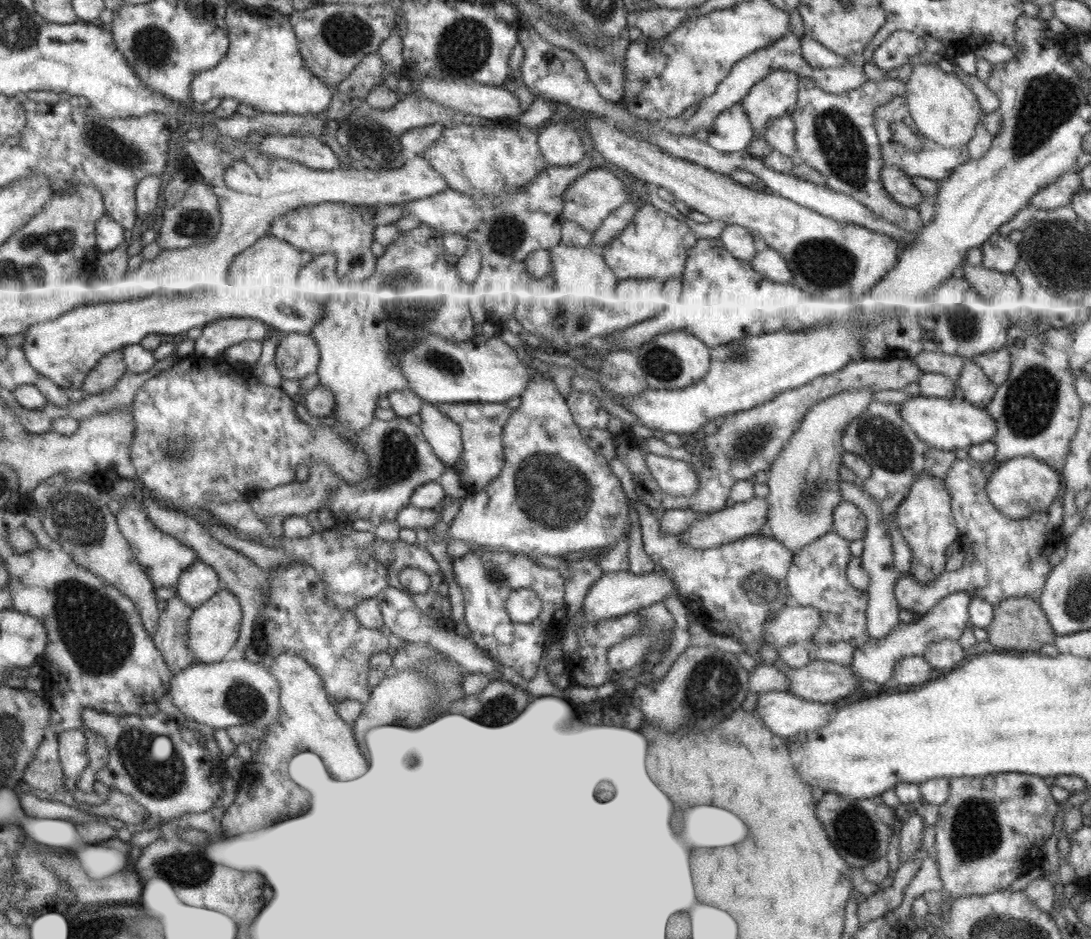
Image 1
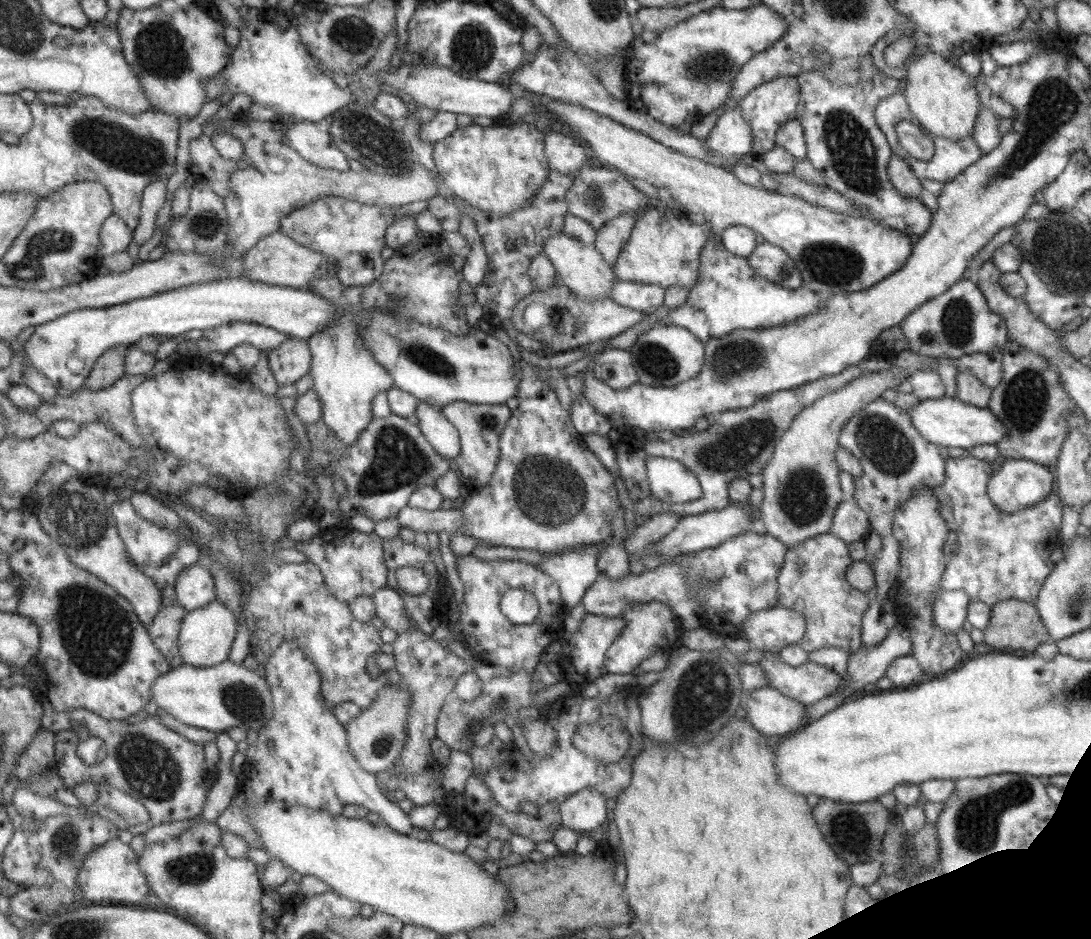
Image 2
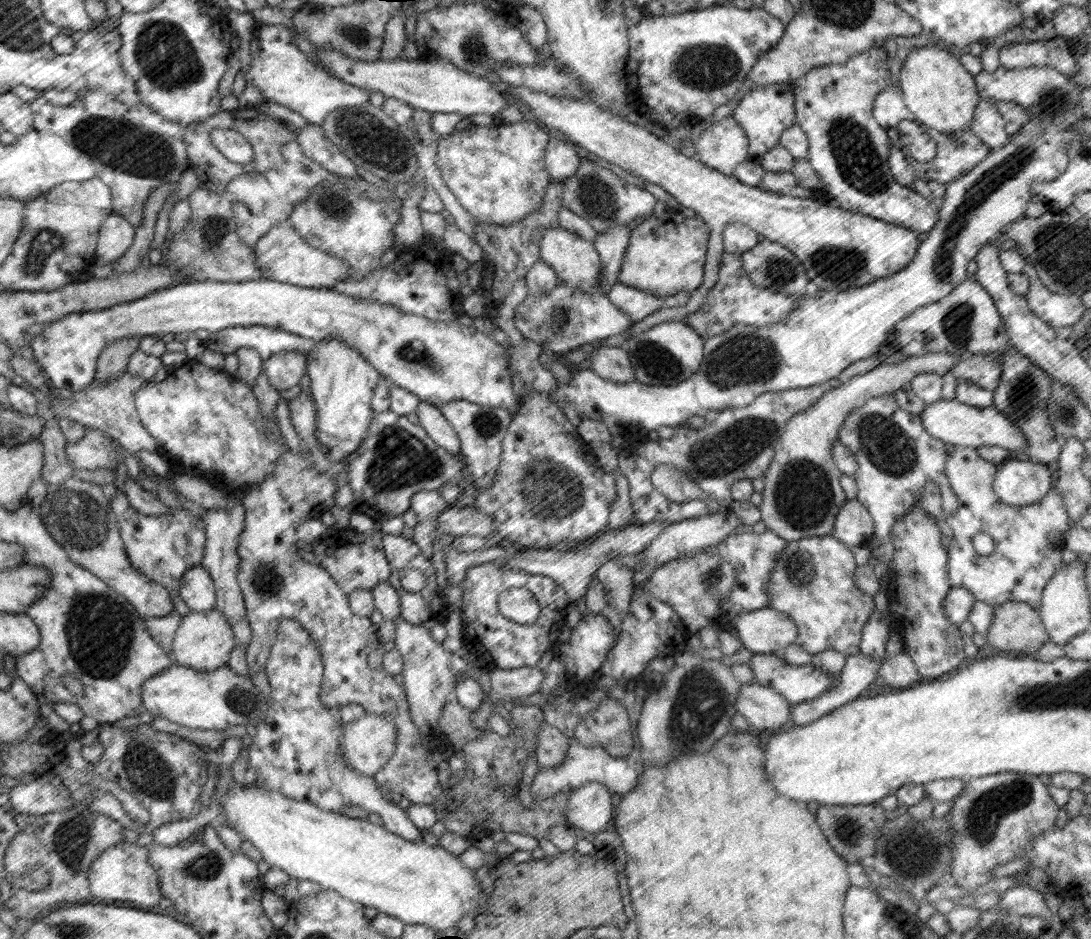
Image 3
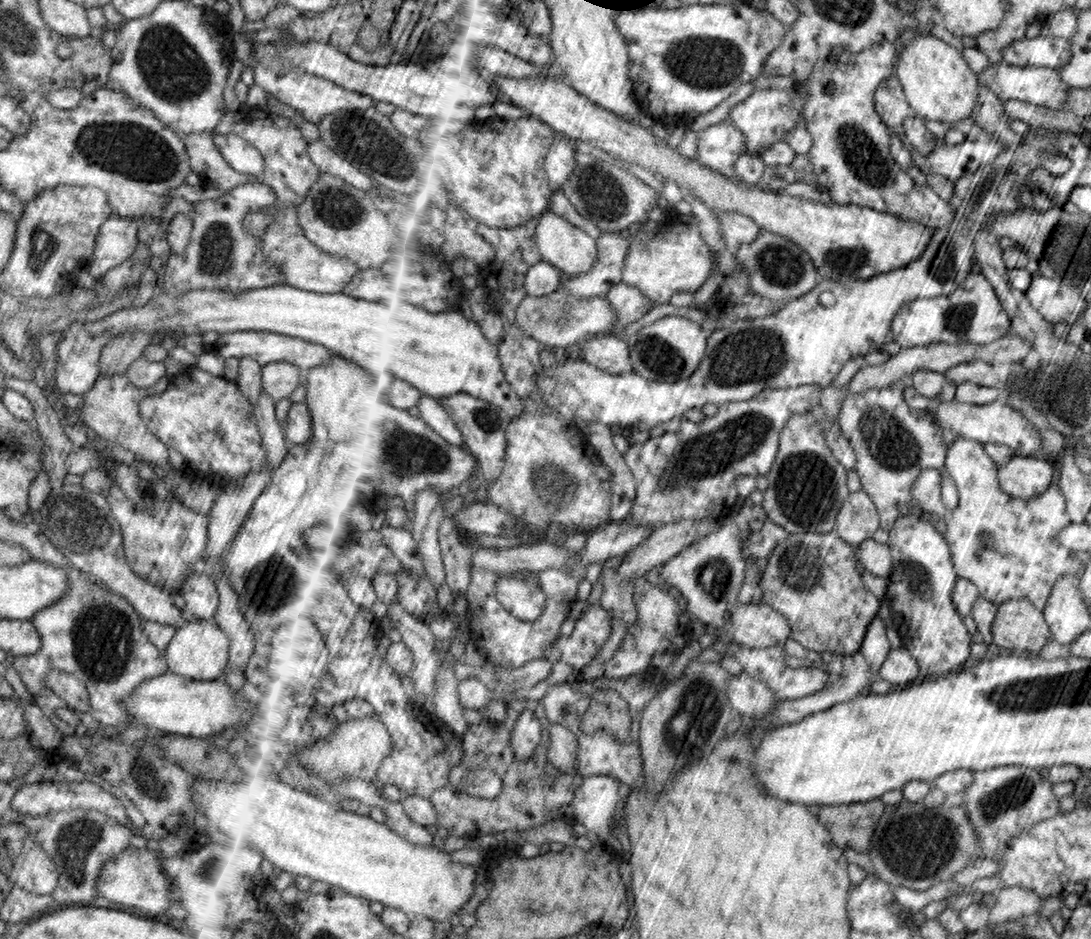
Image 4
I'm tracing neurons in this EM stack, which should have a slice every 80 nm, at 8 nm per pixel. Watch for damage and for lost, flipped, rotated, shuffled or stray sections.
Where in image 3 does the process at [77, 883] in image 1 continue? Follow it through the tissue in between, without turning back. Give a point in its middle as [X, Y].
[123, 873]

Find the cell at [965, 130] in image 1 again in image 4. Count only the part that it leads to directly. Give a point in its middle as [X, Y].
[937, 83]

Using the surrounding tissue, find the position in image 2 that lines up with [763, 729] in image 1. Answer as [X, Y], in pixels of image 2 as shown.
[759, 729]

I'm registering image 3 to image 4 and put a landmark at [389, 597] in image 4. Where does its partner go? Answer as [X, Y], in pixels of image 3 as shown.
[388, 602]

